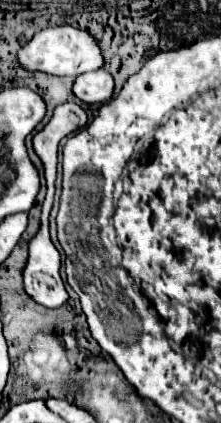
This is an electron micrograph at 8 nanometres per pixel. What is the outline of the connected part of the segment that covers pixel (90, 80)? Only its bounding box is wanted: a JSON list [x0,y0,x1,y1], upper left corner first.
[73,70,113,104]

